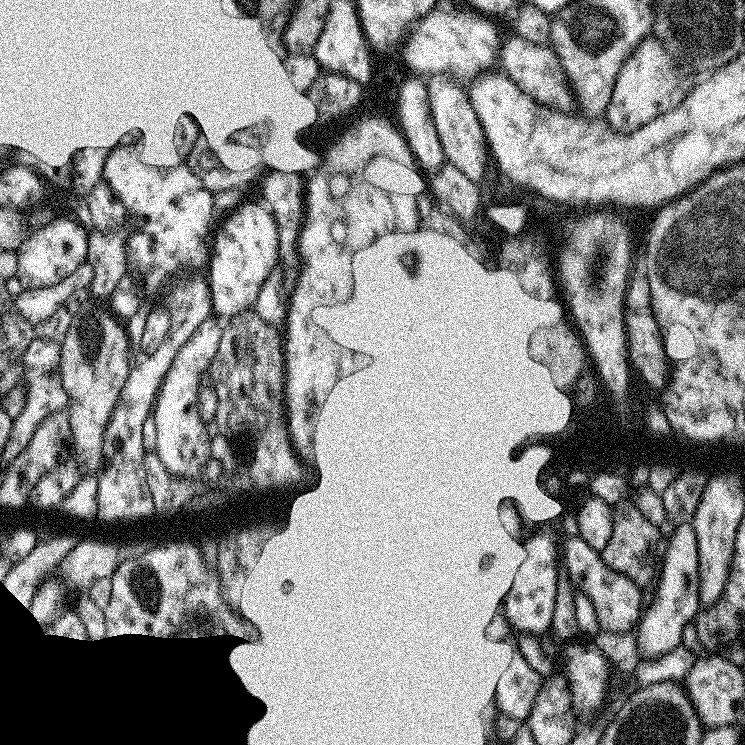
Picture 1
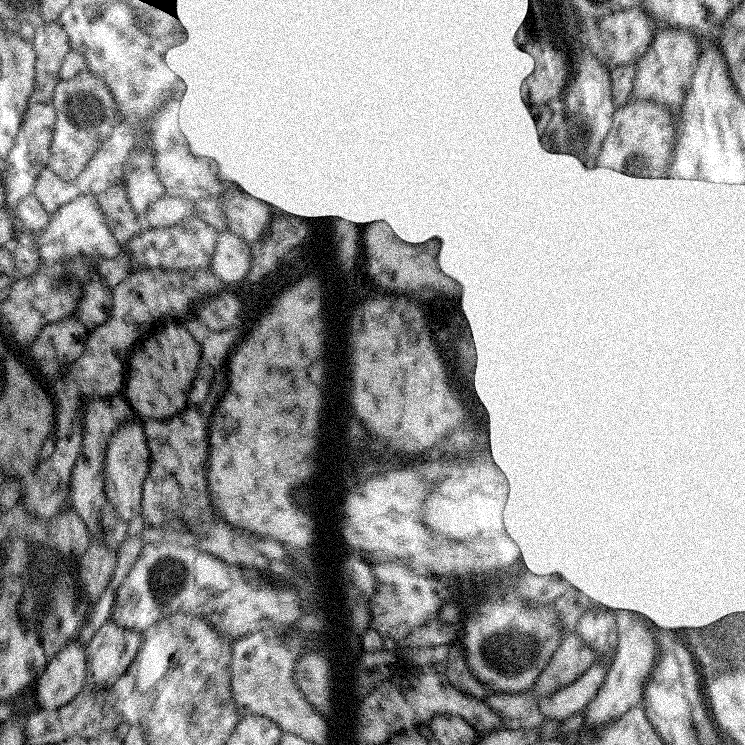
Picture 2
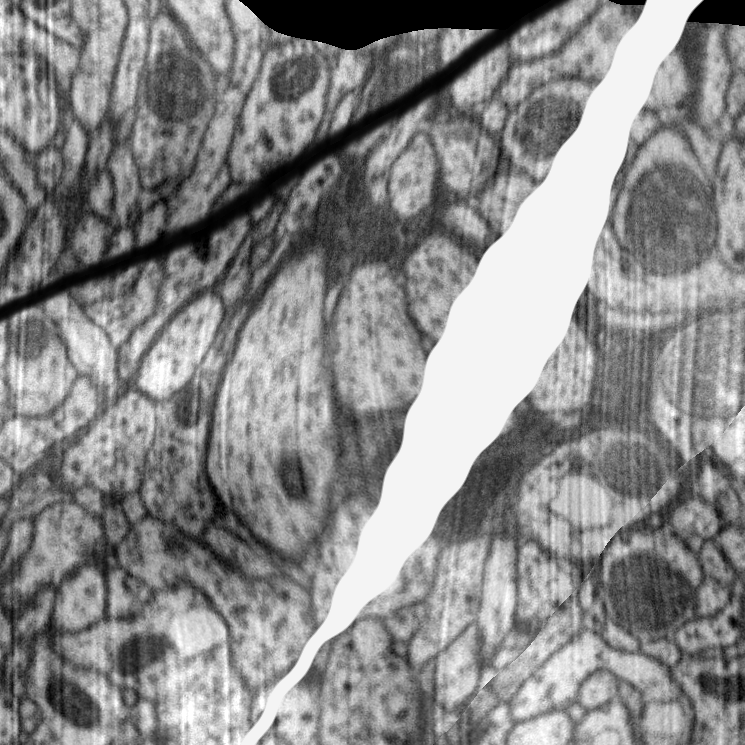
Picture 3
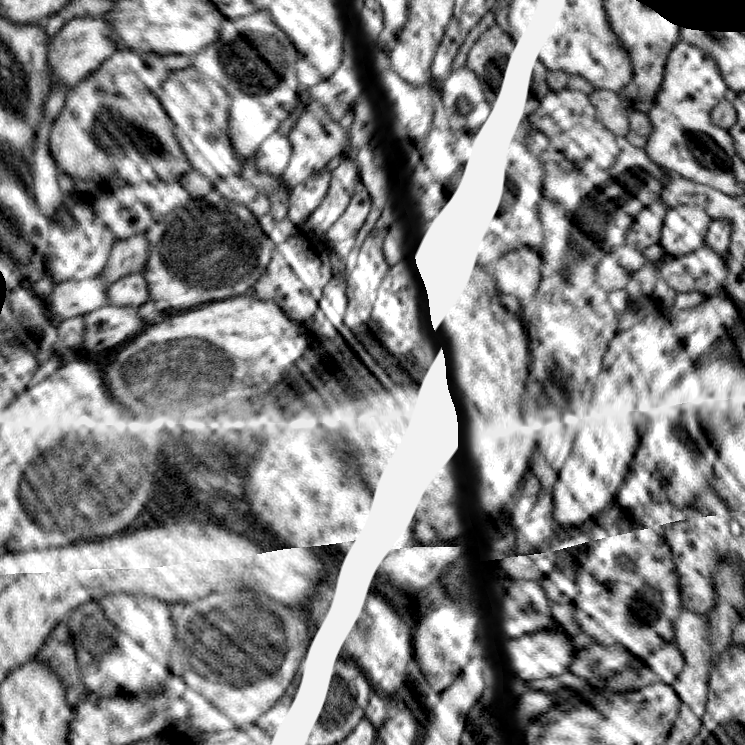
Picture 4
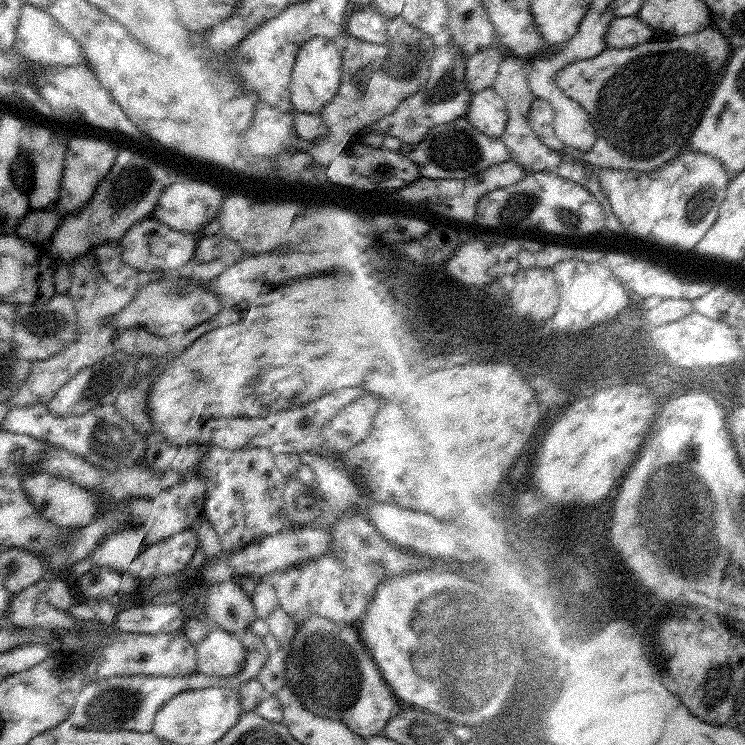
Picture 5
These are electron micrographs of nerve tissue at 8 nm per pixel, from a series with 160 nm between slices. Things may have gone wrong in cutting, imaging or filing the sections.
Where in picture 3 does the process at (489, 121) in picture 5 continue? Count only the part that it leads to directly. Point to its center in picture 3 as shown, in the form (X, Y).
(90, 239)

